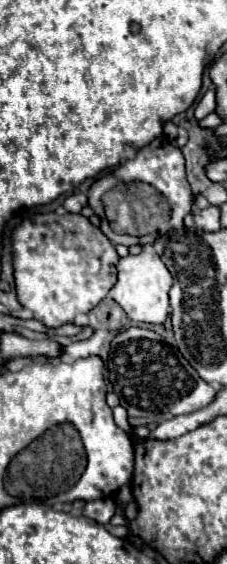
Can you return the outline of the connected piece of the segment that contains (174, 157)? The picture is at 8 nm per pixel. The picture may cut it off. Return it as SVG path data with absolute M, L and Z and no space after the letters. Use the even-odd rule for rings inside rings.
M157 137L157 139L153 139L149 145L145 145L145 147L141 147L141 149L137 151L137 157L135 157L135 159L121 163L117 169L113 169L111 173L99 177L99 179L91 185L91 189L89 189L89 205L93 207L95 215L101 217L101 225L99 225L99 227L101 227L101 231L109 237L109 241L111 241L113 245L123 243L123 245L129 247L129 245L135 245L135 243L143 243L143 246L146 246L153 243L161 231L173 229L173 227L181 227L181 225L183 225L183 217L185 217L187 213L191 213L191 207L193 207L193 193L191 193L189 181L187 181L187 177L185 177L185 159L183 159L181 149L175 147L167 137ZM129 181L149 183L149 185L153 185L153 187L167 199L167 203L169 203L169 207L171 207L171 215L169 215L169 219L161 225L159 232L155 234L149 233L149 235L143 235L143 237L133 237L133 235L115 233L115 231L111 229L109 219L105 217L103 195L105 195L107 191L111 191L113 187L117 187L119 183L129 183Z

